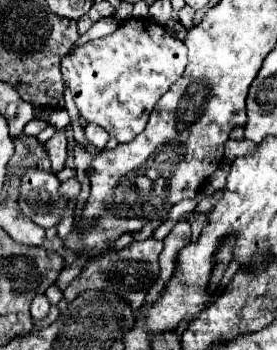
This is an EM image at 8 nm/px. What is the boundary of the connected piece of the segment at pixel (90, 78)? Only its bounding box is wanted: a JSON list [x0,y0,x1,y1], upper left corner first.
[60,19,186,143]

